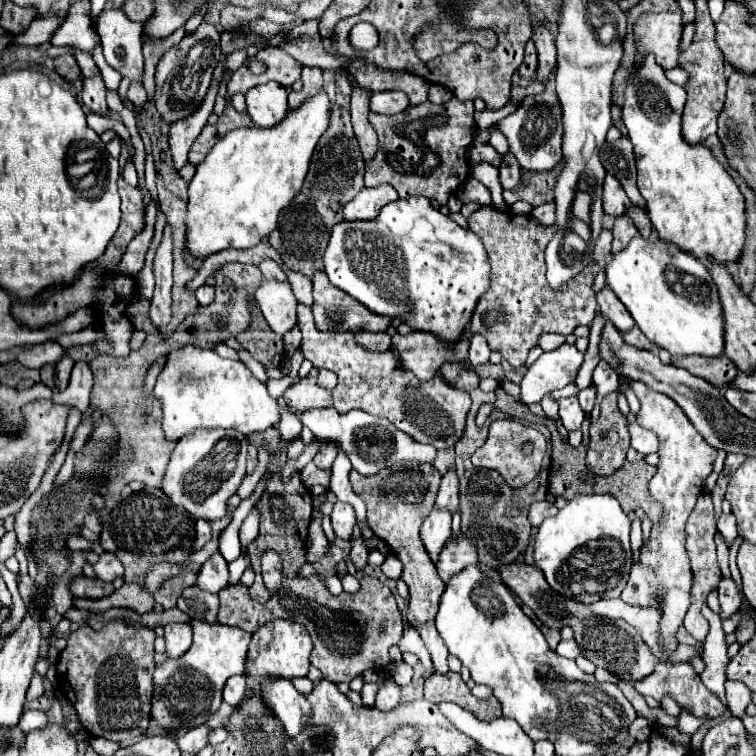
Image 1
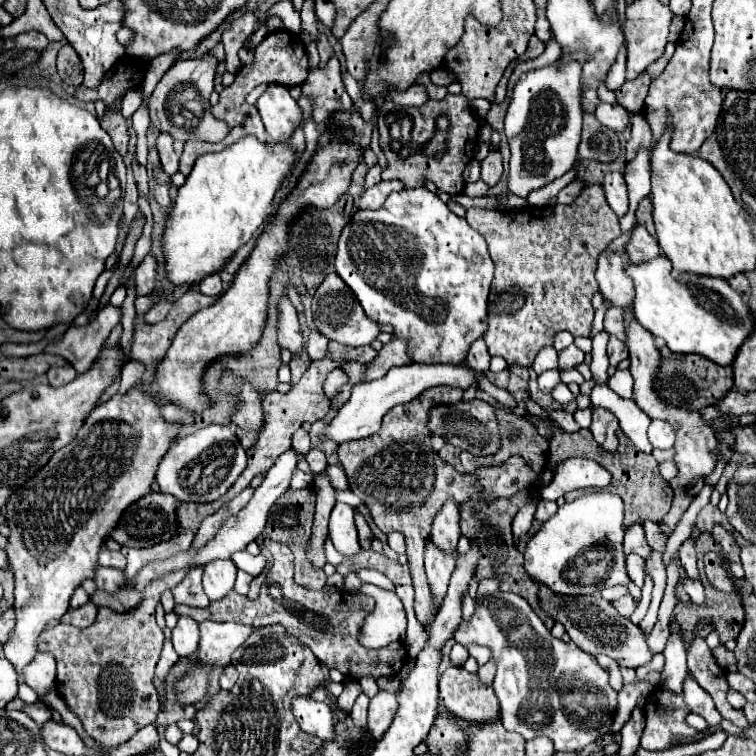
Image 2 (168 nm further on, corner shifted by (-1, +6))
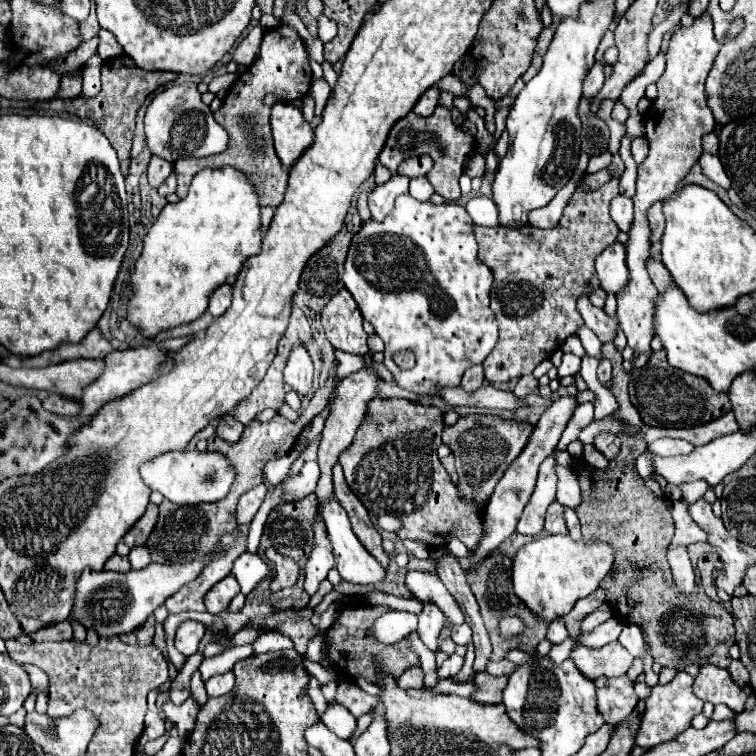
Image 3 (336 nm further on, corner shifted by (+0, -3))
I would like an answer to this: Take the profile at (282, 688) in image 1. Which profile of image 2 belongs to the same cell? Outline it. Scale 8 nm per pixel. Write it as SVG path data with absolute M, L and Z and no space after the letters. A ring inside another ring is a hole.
M296 696L292 700L292 714L304 732L322 740L334 738L334 722L328 704L316 702L310 696Z

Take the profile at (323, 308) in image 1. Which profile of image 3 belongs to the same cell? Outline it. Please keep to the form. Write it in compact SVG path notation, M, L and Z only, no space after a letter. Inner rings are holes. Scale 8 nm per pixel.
M341 289L323 309L323 327L329 343L335 349L365 355L367 349L367 333L363 329L361 311L347 289Z

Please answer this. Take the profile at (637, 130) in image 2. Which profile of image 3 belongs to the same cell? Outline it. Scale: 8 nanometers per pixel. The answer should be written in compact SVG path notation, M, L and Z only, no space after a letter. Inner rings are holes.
M620 177L599 191L575 191L555 229L475 227L479 259L493 271L491 309L499 321L499 341L483 361L485 379L503 383L529 375L541 361L549 359L569 335L583 325L575 303L579 295L599 287L595 257L617 241L619 227L609 217L609 203L619 193Z

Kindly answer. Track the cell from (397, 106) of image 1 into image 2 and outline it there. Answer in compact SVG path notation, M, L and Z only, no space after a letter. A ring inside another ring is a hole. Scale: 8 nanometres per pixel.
M414 84L412 88L406 88L406 90L400 90L400 92L388 90L386 100L392 100L394 104L400 104L400 106L422 106L428 100L428 94L426 94L424 86Z

